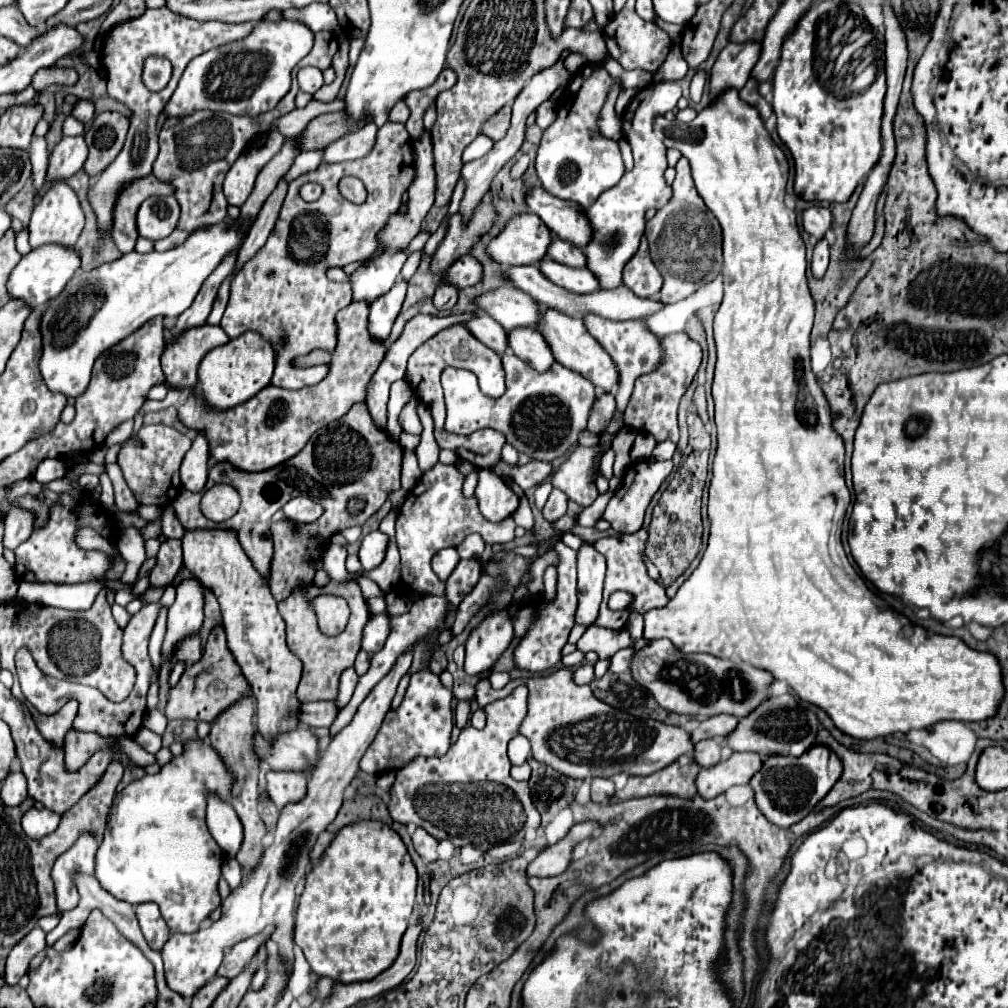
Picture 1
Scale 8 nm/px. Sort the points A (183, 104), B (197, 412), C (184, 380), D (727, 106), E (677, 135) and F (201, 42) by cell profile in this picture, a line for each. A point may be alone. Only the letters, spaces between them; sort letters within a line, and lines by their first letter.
A
B
C
D E
F

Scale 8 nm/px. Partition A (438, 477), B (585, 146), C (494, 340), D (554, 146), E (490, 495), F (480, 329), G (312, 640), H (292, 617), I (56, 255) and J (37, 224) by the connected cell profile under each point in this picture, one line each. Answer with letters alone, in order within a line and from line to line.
A
B D
C F
E
G H
I
J

